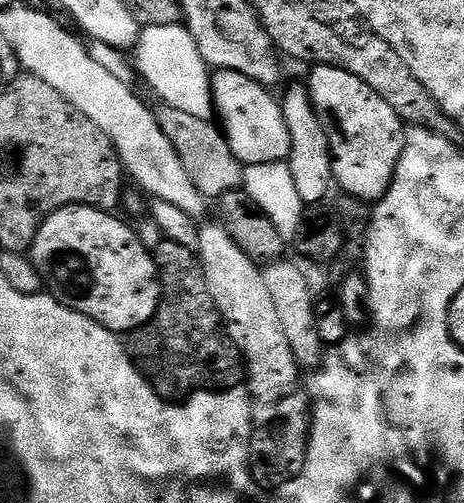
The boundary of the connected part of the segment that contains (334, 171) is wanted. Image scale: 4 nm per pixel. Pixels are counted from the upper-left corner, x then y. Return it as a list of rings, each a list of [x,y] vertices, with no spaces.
[[[322,65],[312,66],[310,71],[311,76],[305,80],[305,86],[307,92],[311,94],[311,103],[315,107],[317,117],[327,131],[327,140],[331,146],[331,174],[338,190],[342,194],[353,196],[354,199],[364,201],[382,199],[393,181],[397,161],[403,152],[405,134],[403,120],[380,95],[373,93],[373,89],[369,89],[369,85],[365,85],[365,81],[353,77],[353,73],[349,73],[345,69]]]

